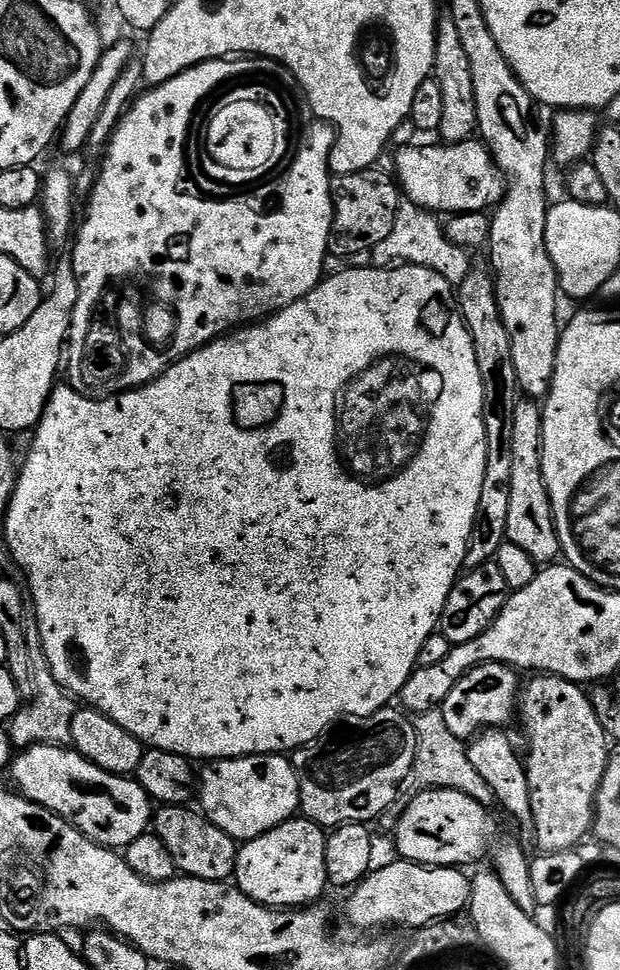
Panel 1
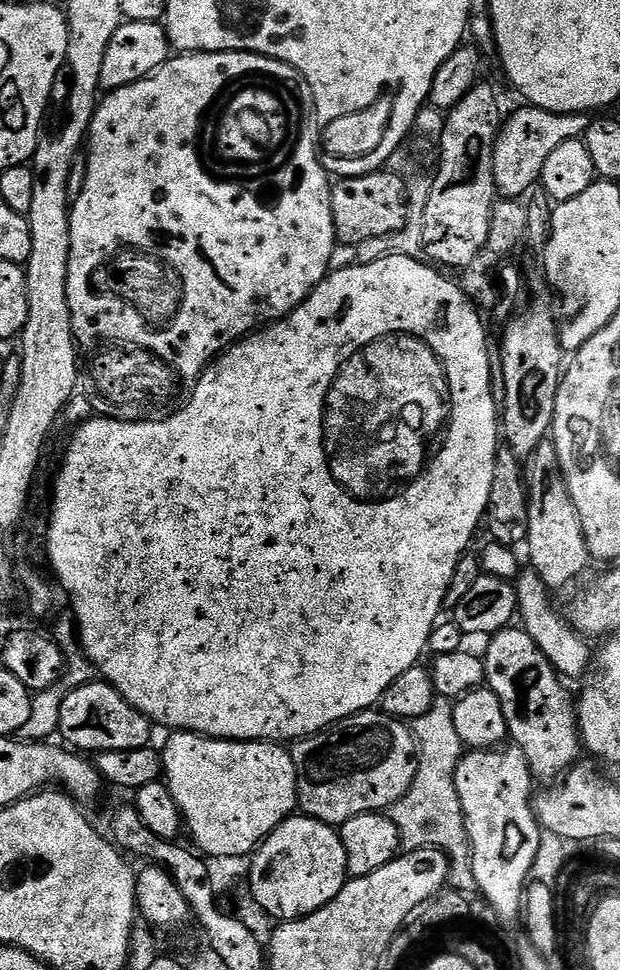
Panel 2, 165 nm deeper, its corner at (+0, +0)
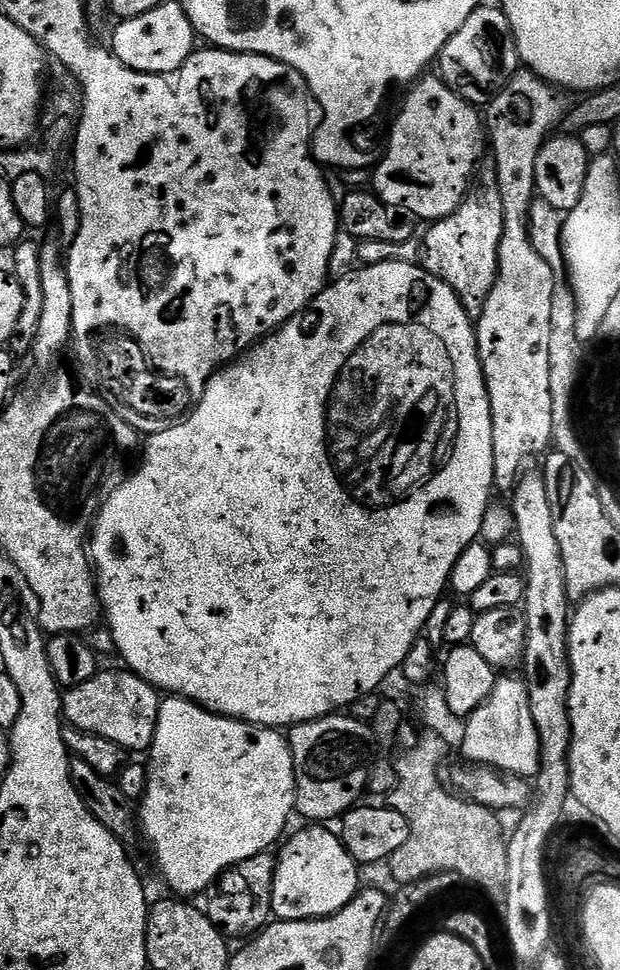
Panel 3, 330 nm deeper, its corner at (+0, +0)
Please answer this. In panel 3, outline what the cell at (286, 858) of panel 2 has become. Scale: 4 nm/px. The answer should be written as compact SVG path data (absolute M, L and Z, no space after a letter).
M304 826L301 832L289 835L283 841L284 849L275 861L273 880L272 916L276 920L319 920L322 916L332 916L342 906L349 904L362 887L361 869L354 857L346 850L343 840L328 826Z

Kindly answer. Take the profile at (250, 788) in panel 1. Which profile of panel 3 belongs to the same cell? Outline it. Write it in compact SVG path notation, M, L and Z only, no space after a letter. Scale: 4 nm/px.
M169 695L161 699L160 713L156 723L156 733L152 739L152 746L146 756L146 779L144 794L138 801L138 828L148 839L152 847L152 856L156 859L156 868L164 875L164 880L173 888L175 895L180 898L196 898L199 892L207 893L216 884L228 868L244 859L254 858L260 853L267 853L276 839L279 841L285 835L284 827L288 819L294 816L296 807L296 771L292 747L288 744L287 735L275 728L264 728L261 724L247 724L244 720L232 720L229 716L219 716L208 712L201 704L186 700L183 696Z

